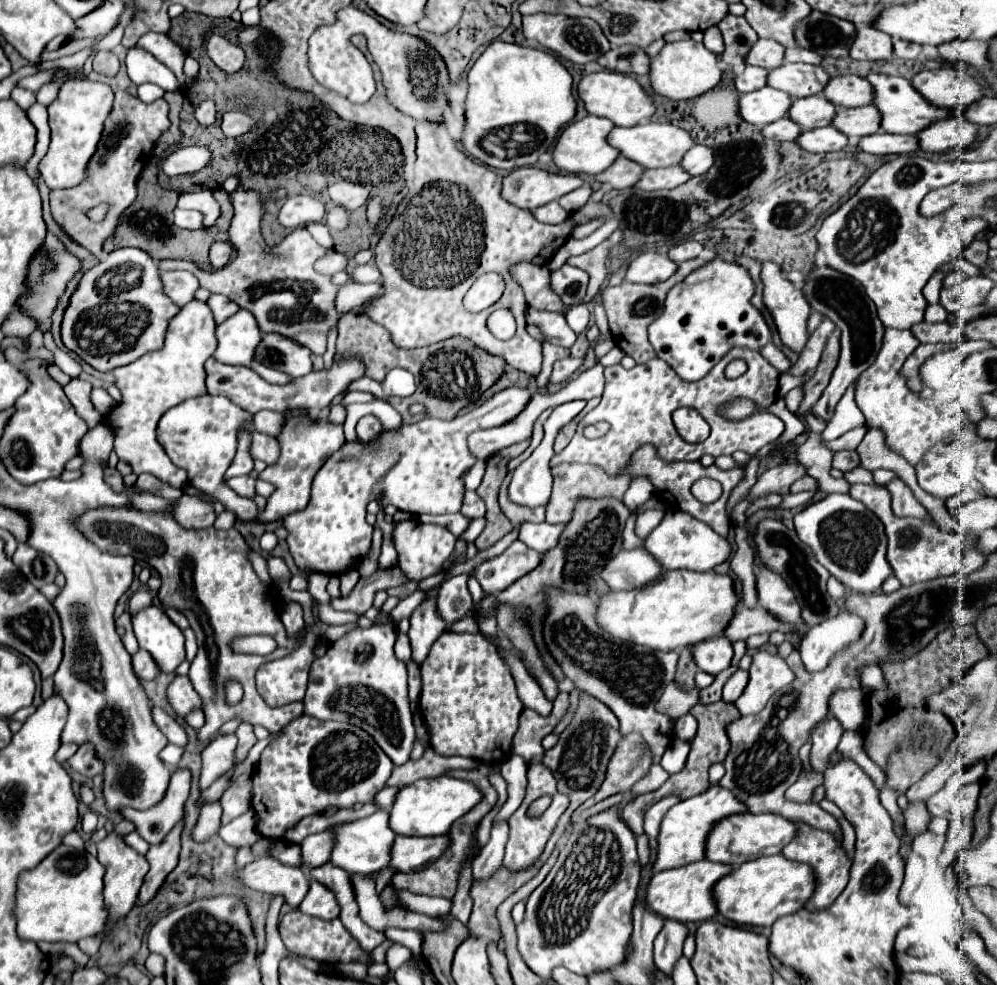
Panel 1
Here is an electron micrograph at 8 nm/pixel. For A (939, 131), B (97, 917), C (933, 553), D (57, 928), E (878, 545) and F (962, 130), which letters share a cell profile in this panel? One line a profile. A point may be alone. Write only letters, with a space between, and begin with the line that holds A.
A F
B D
C
E

